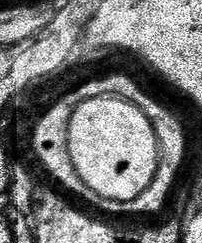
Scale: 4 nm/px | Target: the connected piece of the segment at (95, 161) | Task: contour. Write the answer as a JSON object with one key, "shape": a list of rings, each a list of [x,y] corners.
{"shape":[[[91,98],[75,107],[69,128],[71,159],[85,184],[107,202],[132,202],[149,188],[159,167],[159,145],[149,120],[124,98]]]}

